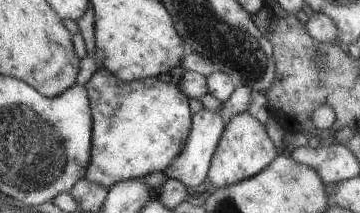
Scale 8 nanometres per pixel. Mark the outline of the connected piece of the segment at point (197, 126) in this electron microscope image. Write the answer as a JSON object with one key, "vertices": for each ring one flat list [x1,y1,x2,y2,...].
{"vertices":[[208,107,194,113,185,145,162,171,164,176,179,180,185,187,206,183,209,162,226,122,218,112,208,111]]}

